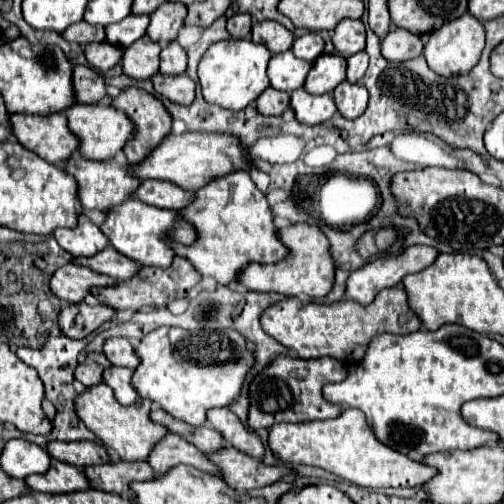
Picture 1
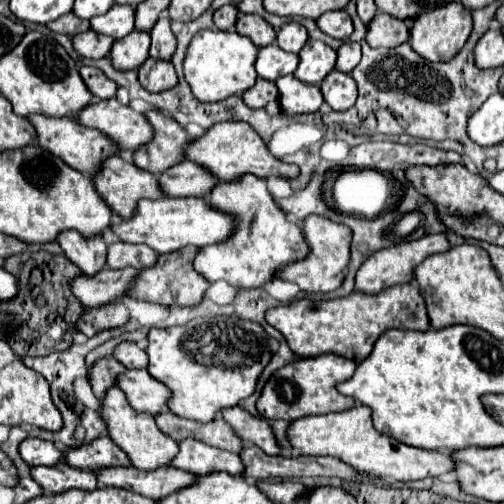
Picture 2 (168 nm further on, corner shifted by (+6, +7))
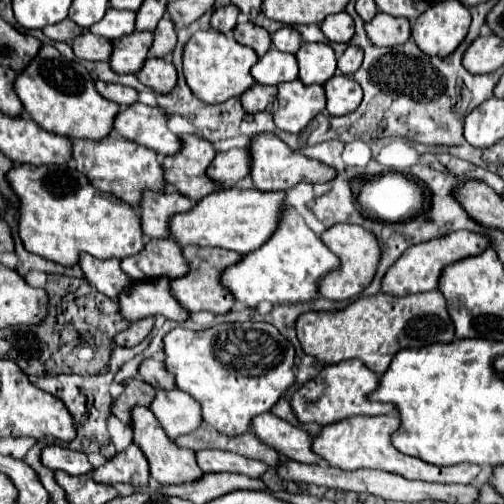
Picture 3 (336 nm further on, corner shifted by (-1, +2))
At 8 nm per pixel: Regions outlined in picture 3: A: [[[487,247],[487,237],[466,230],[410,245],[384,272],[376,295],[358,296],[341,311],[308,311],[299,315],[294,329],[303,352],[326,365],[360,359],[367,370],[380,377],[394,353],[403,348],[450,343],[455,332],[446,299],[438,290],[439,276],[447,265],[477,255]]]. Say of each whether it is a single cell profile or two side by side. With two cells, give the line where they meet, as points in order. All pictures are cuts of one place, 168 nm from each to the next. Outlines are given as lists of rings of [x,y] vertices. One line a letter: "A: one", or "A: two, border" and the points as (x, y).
A: two, border (437, 288), (402, 296), (380, 292)

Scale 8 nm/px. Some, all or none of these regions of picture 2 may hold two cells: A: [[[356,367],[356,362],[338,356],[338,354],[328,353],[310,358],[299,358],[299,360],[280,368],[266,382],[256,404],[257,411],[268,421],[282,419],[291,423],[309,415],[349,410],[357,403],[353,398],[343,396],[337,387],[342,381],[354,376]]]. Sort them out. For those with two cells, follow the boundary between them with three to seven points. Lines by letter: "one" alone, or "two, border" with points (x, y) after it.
A: one

